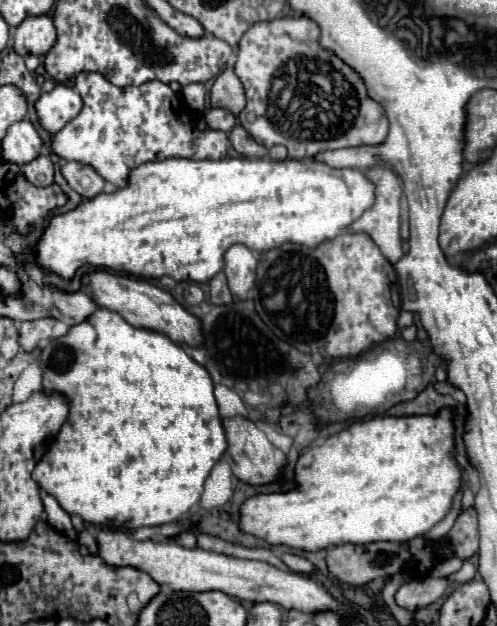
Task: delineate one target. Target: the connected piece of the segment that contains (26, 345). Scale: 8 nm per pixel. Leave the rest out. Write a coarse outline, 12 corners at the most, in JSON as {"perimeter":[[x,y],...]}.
{"perimeter":[[52,318],[22,322],[18,326],[18,344],[32,352],[50,338]]}

